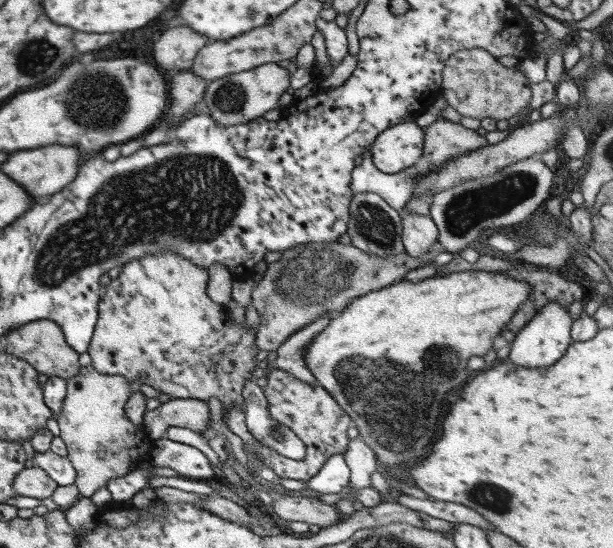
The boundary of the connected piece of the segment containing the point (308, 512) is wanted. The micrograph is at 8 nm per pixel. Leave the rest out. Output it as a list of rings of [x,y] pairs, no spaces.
[[[287,496],[269,501],[272,511],[285,519],[289,524],[292,521],[304,521],[321,528],[342,522],[342,515],[335,505],[325,504],[316,497],[293,497]]]

